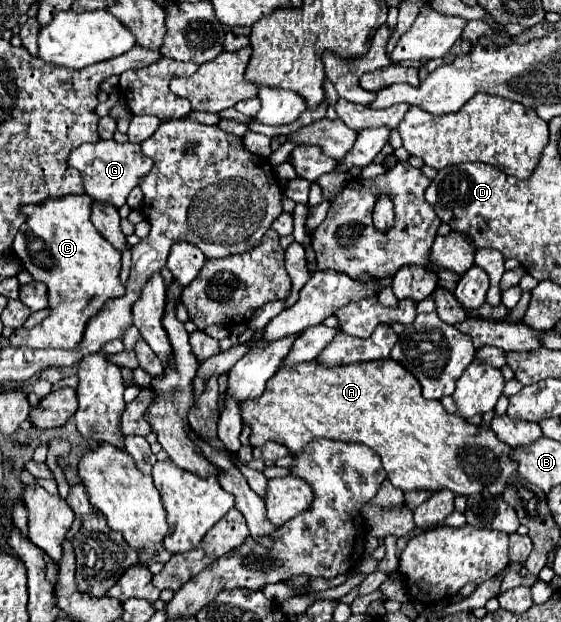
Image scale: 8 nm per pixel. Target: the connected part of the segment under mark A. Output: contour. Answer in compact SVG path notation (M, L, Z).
M304 361L294 367L280 367L268 381L262 397L240 403L242 423L250 427L250 445L260 447L266 441L282 443L290 453L300 453L312 439L326 437L334 441L362 443L380 455L382 467L390 483L402 491L440 491L450 489L456 495L472 495L484 487L490 493L500 495L506 487L508 475L516 473L516 463L508 457L510 445L504 445L492 429L472 425L458 415L444 411L440 401L426 401L422 397L420 383L398 361L364 361L364 365L336 365L336 369L324 369L318 361Z

